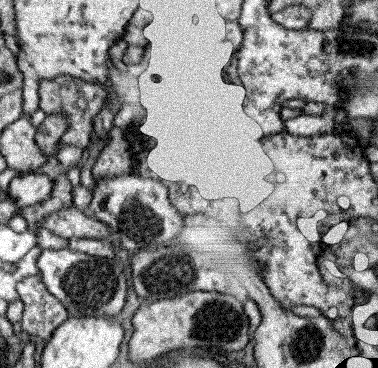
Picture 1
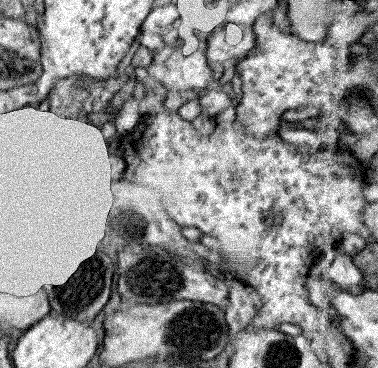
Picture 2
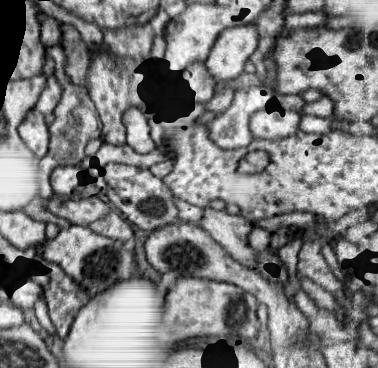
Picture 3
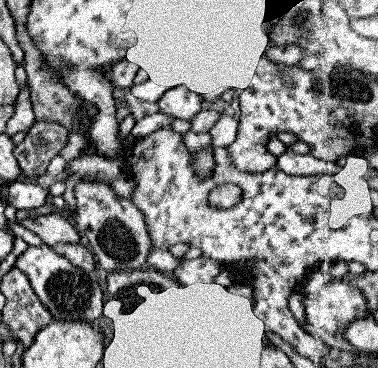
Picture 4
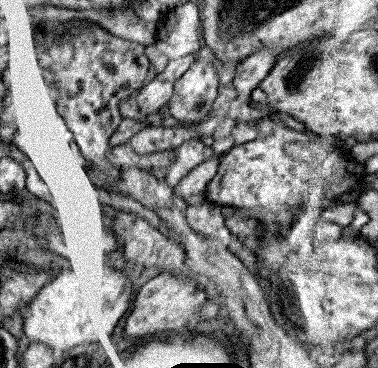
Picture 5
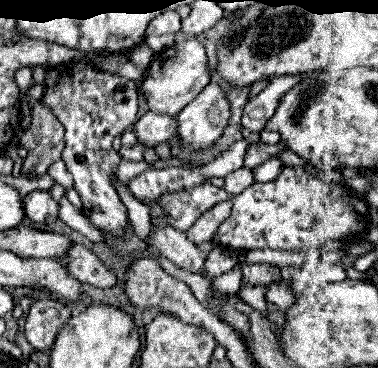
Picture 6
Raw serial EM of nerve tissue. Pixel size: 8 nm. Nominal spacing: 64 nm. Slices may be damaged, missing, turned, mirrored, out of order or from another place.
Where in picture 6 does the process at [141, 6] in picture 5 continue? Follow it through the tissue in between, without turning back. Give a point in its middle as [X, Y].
[141, 55]

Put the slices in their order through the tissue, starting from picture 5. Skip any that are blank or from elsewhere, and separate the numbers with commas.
5, 6, 3, 4, 1, 2

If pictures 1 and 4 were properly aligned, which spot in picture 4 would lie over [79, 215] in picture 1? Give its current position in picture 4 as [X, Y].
[65, 223]

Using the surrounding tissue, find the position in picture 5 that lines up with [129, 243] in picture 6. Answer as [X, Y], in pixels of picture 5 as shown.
[125, 201]

